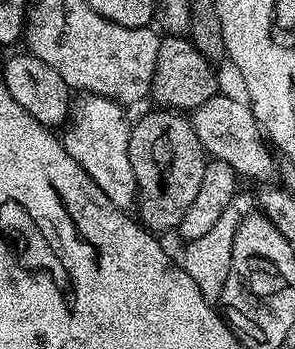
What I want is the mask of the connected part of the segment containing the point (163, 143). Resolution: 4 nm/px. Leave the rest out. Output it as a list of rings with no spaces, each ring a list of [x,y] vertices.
[[[153,108],[150,114],[132,123],[129,131],[129,155],[131,170],[135,172],[137,181],[137,202],[135,214],[142,226],[150,232],[161,230],[176,231],[180,227],[183,216],[187,216],[187,208],[199,193],[199,184],[203,180],[207,155],[199,144],[199,136],[195,136],[192,121],[184,113],[174,112],[164,108]]]

